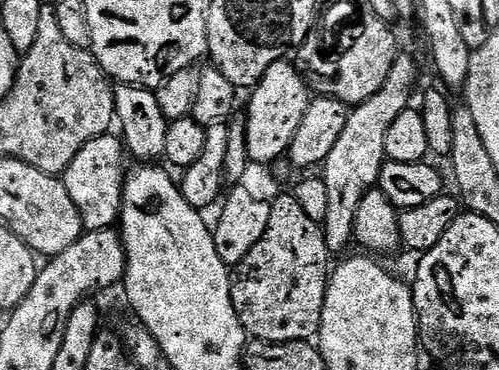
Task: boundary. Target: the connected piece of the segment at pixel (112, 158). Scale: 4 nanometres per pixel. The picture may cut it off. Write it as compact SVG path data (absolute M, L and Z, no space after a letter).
M106 135L91 139L71 159L71 167L63 175L67 195L71 195L71 203L81 216L81 224L88 231L111 229L118 224L121 215L121 200L123 199L123 187L127 172L127 150L117 135Z

